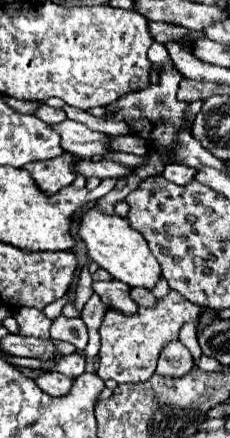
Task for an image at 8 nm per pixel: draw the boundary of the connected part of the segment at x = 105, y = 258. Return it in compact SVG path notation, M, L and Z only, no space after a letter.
M90 209L80 223L80 239L86 243L88 255L94 263L106 269L116 281L126 283L128 287L144 287L152 289L162 277L160 265L156 257L148 251L148 243L144 237L130 227L130 223L118 215L104 215L98 209Z

